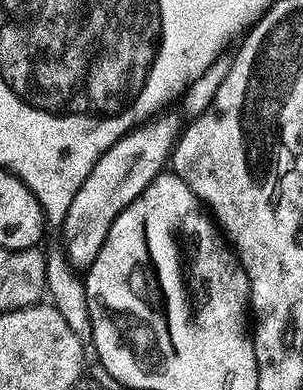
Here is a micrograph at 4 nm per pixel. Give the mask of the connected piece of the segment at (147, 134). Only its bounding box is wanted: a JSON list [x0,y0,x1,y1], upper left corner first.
[60,114,179,270]

